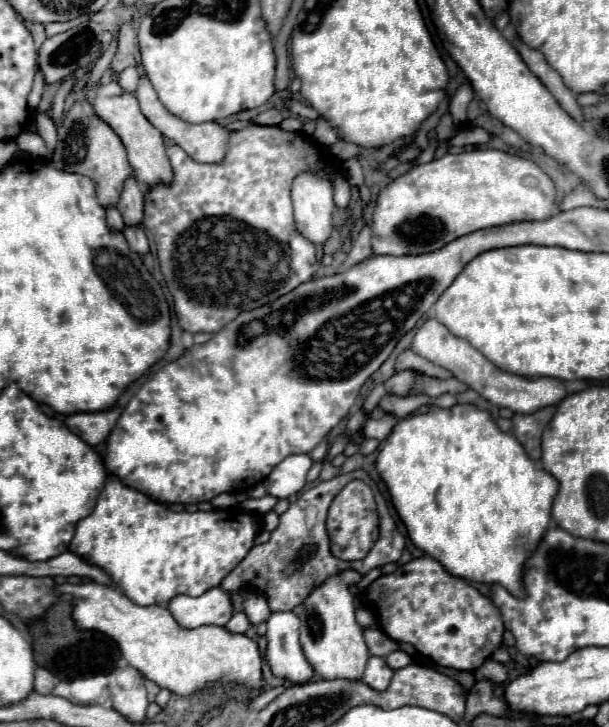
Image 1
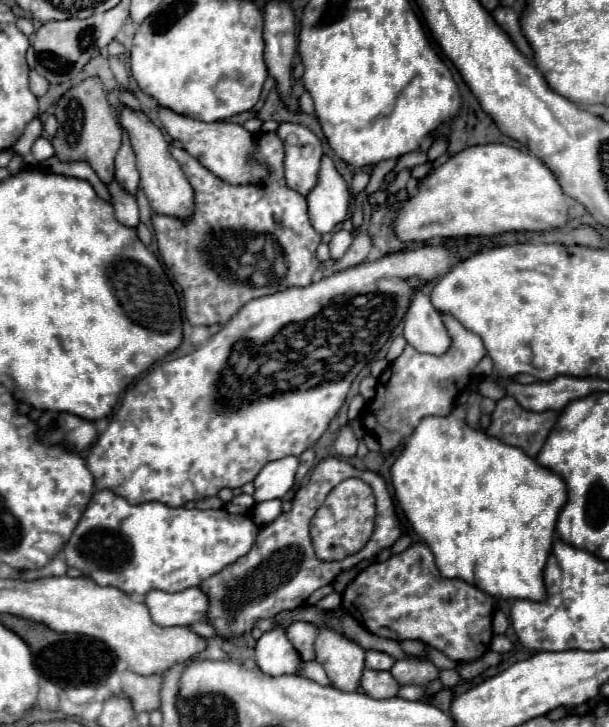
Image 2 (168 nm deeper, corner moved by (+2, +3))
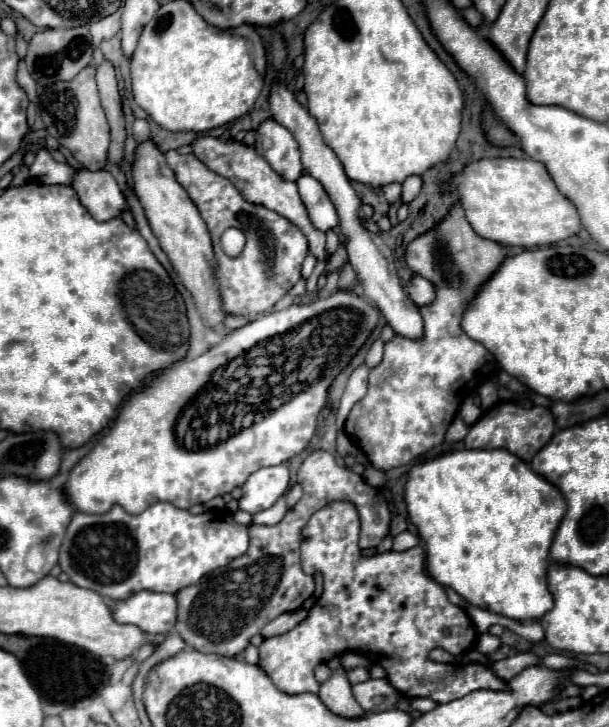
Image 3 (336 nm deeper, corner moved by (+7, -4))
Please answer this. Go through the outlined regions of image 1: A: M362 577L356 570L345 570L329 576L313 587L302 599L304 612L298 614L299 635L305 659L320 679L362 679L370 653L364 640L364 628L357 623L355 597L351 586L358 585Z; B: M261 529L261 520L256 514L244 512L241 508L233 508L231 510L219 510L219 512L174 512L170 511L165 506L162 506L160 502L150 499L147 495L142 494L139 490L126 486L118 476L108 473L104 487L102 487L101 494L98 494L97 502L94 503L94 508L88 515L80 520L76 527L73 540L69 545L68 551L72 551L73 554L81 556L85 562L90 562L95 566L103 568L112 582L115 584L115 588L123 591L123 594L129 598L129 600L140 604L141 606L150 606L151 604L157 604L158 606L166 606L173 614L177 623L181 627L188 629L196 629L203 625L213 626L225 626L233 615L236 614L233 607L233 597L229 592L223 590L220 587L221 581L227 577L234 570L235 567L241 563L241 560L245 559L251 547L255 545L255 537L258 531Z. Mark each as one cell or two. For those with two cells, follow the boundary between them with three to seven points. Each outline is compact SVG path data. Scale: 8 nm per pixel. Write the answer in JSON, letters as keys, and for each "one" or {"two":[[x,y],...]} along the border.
{"A":"one","B":{"two":[[219,586],[216,585],[196,596],[185,593],[179,594],[168,606]]}}

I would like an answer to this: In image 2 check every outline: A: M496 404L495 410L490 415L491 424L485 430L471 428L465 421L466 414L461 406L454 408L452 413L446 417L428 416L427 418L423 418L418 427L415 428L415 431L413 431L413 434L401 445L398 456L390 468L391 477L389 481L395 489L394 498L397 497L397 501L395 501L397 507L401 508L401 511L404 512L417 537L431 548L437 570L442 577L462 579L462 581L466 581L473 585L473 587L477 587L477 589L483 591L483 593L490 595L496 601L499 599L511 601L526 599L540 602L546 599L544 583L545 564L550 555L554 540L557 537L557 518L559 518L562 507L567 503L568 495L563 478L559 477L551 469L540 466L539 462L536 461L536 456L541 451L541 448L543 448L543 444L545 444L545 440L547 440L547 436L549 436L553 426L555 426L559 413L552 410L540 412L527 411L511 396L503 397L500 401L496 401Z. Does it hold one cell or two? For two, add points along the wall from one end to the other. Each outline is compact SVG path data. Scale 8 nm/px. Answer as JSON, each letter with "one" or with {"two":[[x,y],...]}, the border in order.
{"A":{"two":[[484,430],[486,434],[494,436],[506,444],[518,447],[535,458]]}}

